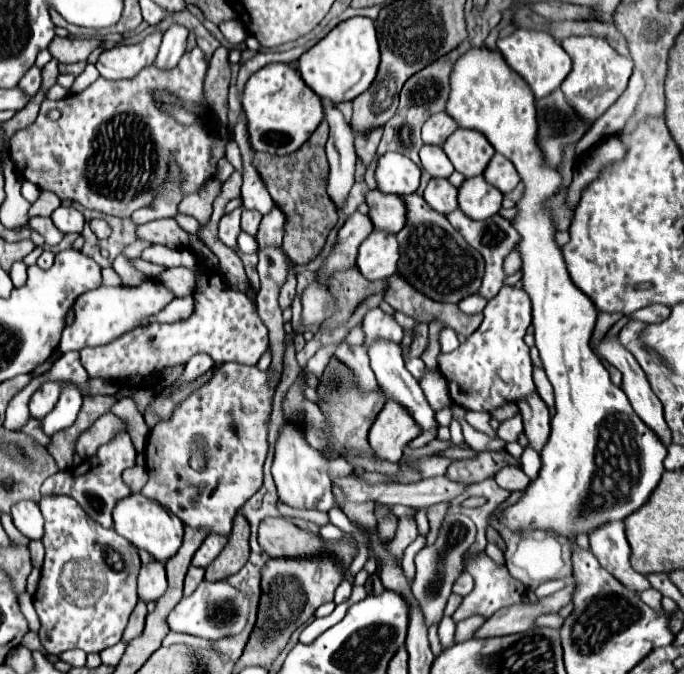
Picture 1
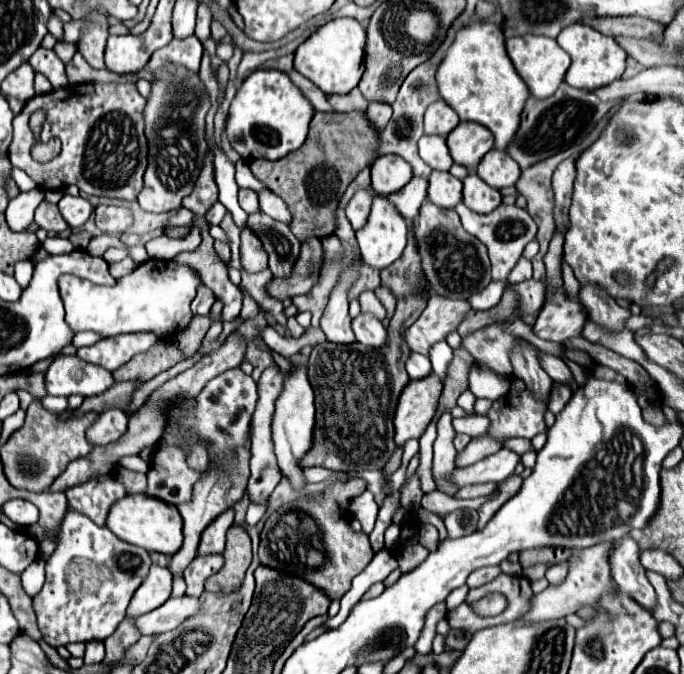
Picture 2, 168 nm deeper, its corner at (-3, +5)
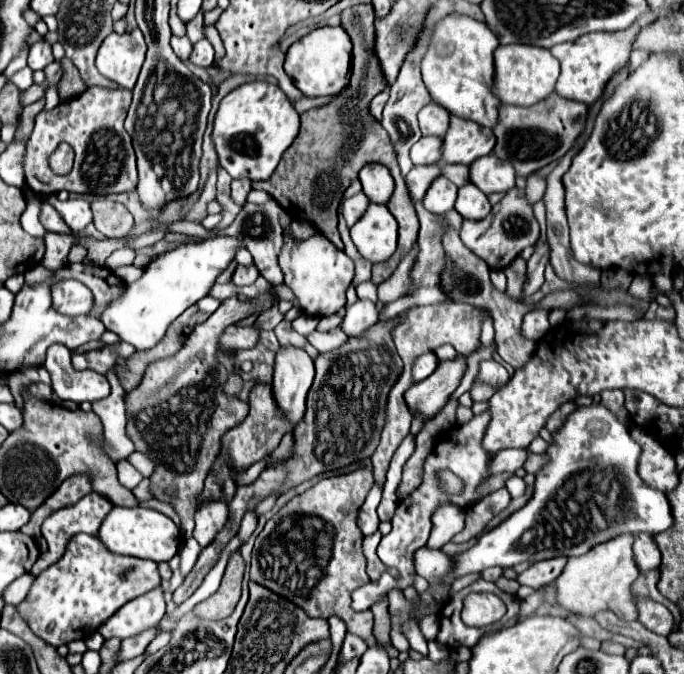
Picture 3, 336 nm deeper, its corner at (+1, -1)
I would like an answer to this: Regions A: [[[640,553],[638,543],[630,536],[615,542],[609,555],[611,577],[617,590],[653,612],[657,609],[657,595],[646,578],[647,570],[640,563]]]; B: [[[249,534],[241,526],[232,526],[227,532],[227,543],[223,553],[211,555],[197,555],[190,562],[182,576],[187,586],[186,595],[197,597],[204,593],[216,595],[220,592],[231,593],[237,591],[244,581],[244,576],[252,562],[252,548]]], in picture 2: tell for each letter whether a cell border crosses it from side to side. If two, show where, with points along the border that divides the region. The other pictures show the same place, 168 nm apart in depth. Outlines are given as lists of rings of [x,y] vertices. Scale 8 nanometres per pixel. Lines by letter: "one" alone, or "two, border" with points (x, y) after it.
A: one
B: two, border (223, 553), (224, 562), (204, 583), (205, 590)

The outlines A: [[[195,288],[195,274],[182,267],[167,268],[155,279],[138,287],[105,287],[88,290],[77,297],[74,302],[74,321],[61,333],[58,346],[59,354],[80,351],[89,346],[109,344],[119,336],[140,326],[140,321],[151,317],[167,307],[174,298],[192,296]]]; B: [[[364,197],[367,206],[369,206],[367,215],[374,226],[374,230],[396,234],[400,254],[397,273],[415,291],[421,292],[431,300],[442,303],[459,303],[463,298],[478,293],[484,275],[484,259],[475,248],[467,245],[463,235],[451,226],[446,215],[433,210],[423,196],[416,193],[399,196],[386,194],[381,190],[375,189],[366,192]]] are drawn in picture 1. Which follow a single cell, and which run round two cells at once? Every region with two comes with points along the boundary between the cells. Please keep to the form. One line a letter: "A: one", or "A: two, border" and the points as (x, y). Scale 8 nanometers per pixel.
A: two, border (155, 278), (165, 286), (174, 297)
B: two, border (401, 196), (400, 198), (405, 208), (405, 220), (402, 228), (396, 235)

